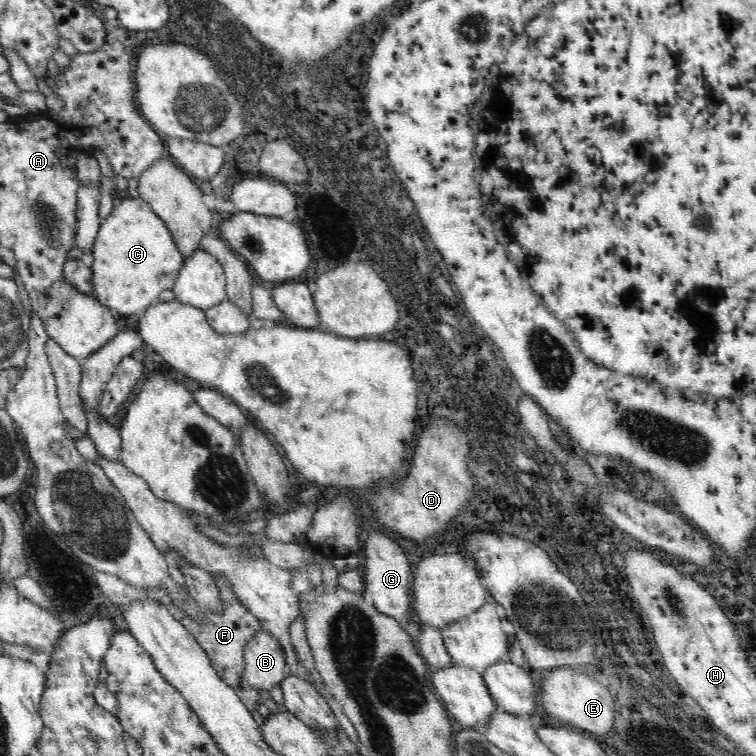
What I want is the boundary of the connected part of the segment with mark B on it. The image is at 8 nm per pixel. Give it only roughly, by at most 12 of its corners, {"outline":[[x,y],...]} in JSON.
{"outline":[[260,627],[244,648],[242,678],[270,690],[287,675],[284,645]]}

